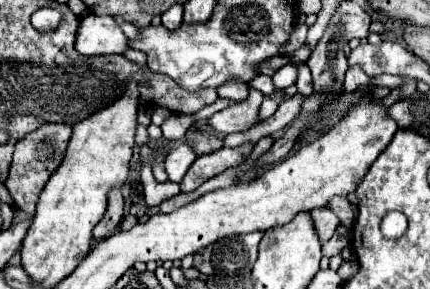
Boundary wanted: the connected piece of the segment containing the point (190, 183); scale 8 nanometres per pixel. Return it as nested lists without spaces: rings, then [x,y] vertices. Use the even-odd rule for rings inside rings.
[[[244,143],[244,145],[240,145],[240,147],[232,147],[232,149],[224,147],[224,149],[216,151],[216,153],[208,153],[208,155],[198,157],[198,159],[190,165],[190,169],[186,171],[184,179],[180,181],[180,191],[182,191],[182,193],[194,191],[194,189],[198,189],[204,181],[208,181],[210,177],[222,173],[224,169],[234,167],[234,165],[240,165],[240,163],[250,155],[252,147],[254,147],[254,145]]]

